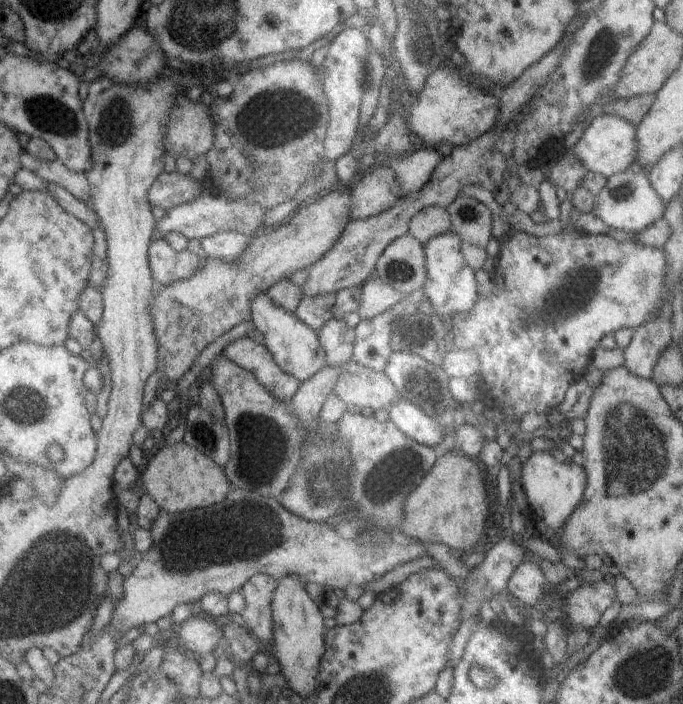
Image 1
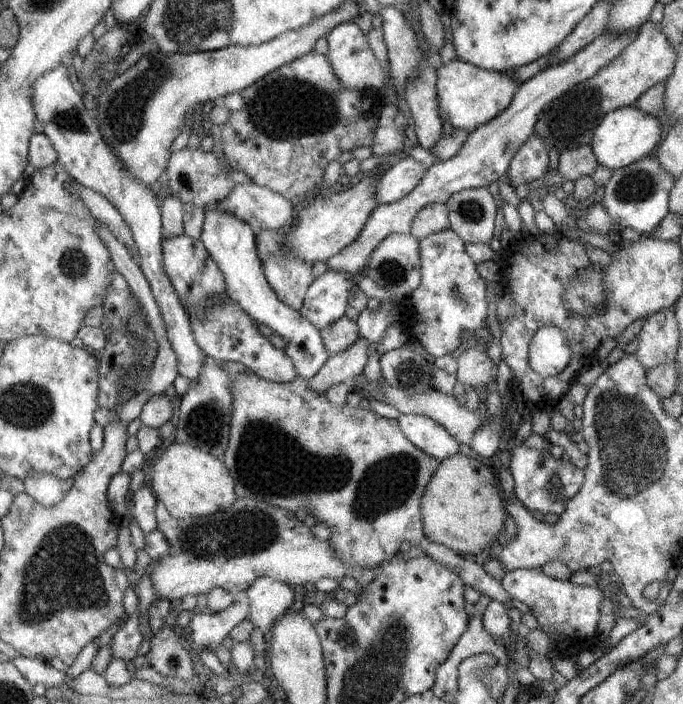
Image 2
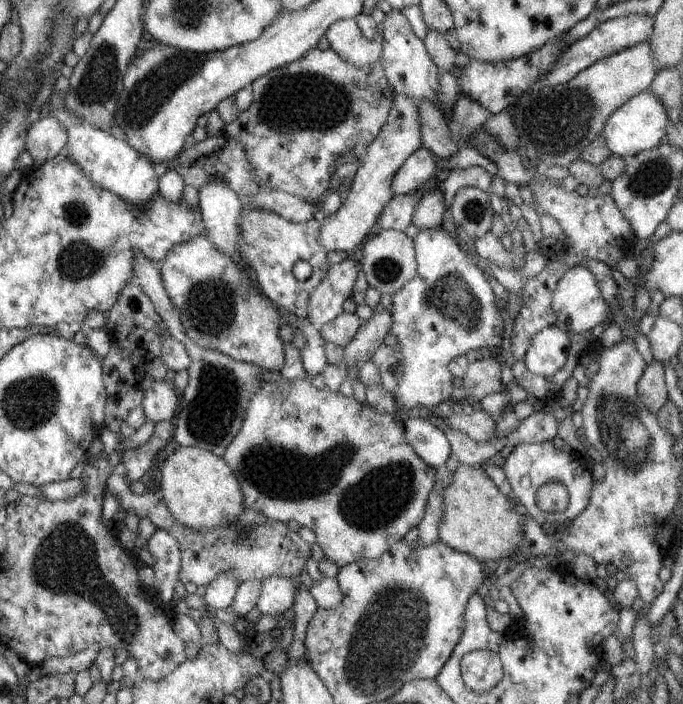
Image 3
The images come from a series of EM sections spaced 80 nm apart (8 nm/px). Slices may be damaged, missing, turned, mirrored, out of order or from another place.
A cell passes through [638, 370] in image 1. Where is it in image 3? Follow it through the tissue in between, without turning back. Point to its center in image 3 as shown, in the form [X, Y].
[665, 338]

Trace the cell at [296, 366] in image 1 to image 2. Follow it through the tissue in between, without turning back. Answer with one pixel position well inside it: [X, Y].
[234, 244]

